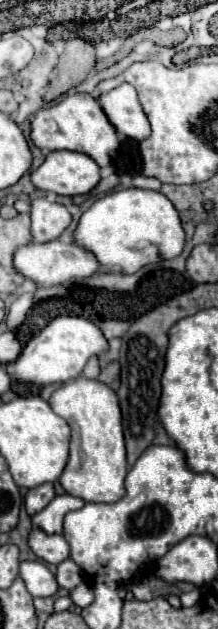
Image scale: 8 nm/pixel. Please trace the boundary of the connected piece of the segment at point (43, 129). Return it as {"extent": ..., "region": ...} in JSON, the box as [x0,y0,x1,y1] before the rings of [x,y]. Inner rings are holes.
{"extent":[31,93,121,167],"region":[[[89,93],[67,95],[57,105],[43,107],[31,121],[31,139],[43,153],[61,151],[61,149],[79,151],[79,153],[85,153],[91,159],[95,159],[99,167],[110,166],[113,155],[121,145],[117,129],[107,119],[99,101]]]}

